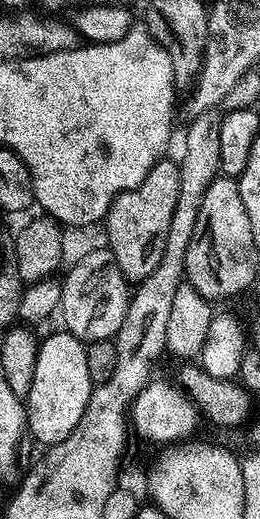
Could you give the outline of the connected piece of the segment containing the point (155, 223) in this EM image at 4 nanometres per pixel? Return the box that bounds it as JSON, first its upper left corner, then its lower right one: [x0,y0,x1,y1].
[103,157,181,281]

